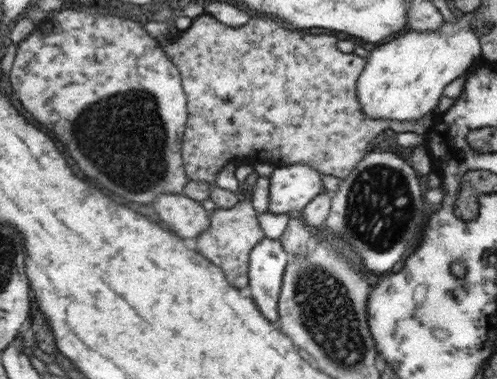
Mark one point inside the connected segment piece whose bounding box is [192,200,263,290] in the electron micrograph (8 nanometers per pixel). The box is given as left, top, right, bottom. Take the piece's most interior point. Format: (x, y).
(231, 233)

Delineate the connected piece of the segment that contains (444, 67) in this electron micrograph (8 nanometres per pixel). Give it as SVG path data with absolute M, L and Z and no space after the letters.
M456 13L455 17L454 22L443 21L441 29L434 31L405 30L397 34L395 40L371 50L367 58L367 70L363 70L363 78L359 78L359 104L370 119L417 121L419 117L431 112L431 108L438 103L443 86L447 86L453 78L465 72L471 60L479 54L480 41L476 33L469 28L470 15Z

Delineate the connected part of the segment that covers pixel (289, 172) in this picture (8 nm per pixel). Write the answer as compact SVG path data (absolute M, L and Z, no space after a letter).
M291 164L275 166L268 176L267 213L283 214L301 210L321 192L319 171L313 166Z

